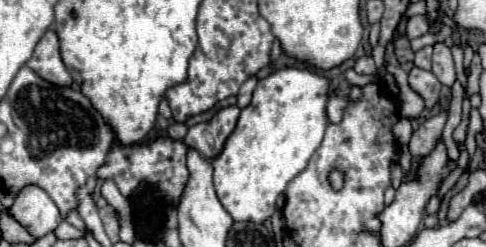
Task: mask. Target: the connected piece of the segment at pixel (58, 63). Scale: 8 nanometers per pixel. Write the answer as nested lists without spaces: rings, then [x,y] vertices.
[[[48,29],[42,35],[42,39],[38,41],[38,45],[36,45],[36,49],[34,49],[34,53],[26,65],[32,71],[36,71],[42,79],[46,79],[48,83],[54,83],[60,87],[72,85],[72,77],[60,59],[58,35],[52,29]]]

